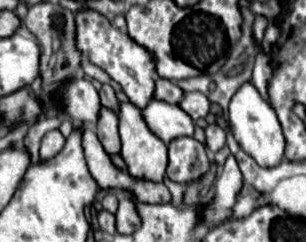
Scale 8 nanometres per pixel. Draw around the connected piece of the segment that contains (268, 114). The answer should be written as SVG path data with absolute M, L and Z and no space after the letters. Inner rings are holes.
M251 81L243 83L229 101L229 127L231 127L231 133L233 133L235 141L239 143L239 147L247 155L251 155L261 167L279 165L283 161L285 139L283 139L279 119L275 115L275 109L271 109L271 105L259 95L259 91L255 89L255 85Z

